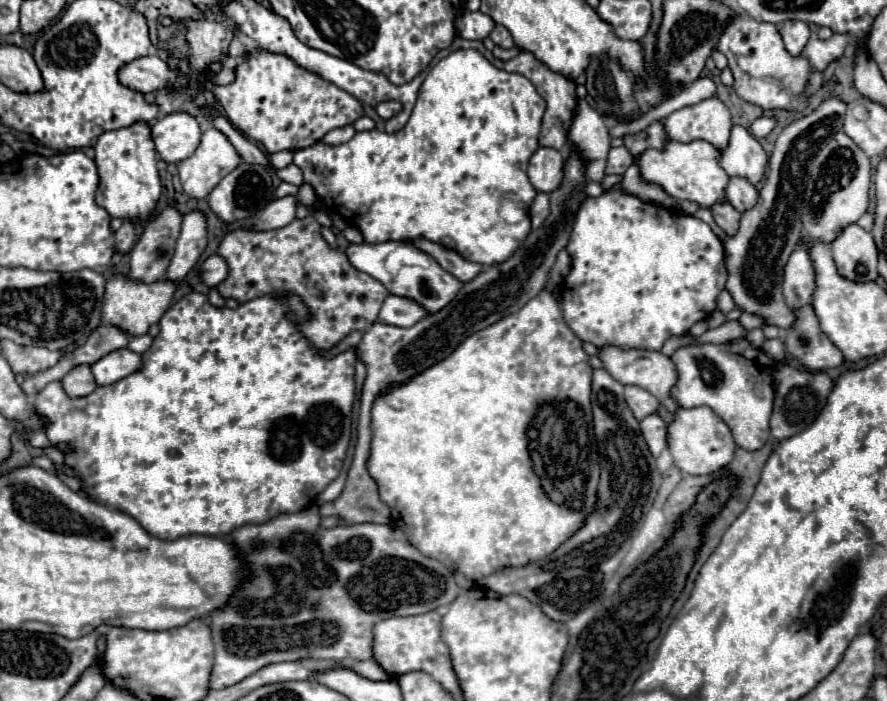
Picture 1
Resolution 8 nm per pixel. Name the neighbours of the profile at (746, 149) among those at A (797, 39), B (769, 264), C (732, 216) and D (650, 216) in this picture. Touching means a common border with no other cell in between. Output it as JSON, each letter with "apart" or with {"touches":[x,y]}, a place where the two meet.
{"A":"apart","B":{"touches":[766,171]},"C":"apart","D":"apart"}

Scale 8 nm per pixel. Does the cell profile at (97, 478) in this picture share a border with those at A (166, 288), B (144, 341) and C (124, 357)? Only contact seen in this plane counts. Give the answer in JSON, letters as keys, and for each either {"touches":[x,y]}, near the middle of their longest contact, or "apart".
{"A":{"touches":[164,313]},"B":{"touches":[150,345]},"C":{"touches":[125,376]}}

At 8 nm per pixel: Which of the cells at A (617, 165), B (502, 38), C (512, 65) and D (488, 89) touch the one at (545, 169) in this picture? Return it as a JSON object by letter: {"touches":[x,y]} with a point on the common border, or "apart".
{"A":"apart","B":"apart","C":{"touches":[551,147]},"D":{"touches":[528,163]}}

